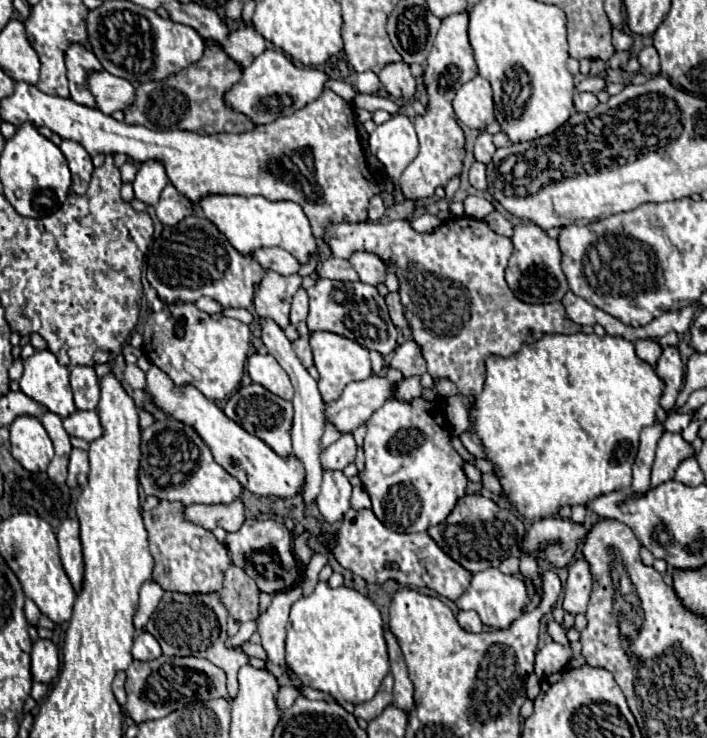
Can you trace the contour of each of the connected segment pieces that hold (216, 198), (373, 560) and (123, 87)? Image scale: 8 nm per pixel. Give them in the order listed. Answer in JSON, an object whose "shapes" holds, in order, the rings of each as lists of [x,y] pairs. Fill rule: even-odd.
{"shapes":[[[[205,195],[197,207],[201,209],[203,217],[209,219],[245,257],[253,257],[253,253],[261,247],[281,247],[289,251],[299,263],[307,263],[309,255],[317,251],[309,219],[293,201],[267,201],[263,197],[241,195]]],[[[349,509],[345,513],[331,551],[341,567],[363,577],[367,583],[385,583],[387,579],[393,579],[399,585],[429,587],[451,601],[457,601],[473,579],[473,573],[453,561],[429,533],[395,533],[387,529],[371,509]]],[[[107,71],[91,75],[89,87],[95,95],[97,109],[105,115],[111,115],[117,109],[127,109],[135,103],[135,87],[127,79],[119,79]]]]}

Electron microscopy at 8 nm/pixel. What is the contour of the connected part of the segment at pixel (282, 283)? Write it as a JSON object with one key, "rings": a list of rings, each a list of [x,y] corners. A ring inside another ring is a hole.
{"rings":[[[265,271],[257,291],[255,291],[255,309],[259,315],[273,319],[281,329],[289,325],[291,299],[301,287],[301,275],[283,277],[275,271]]]}

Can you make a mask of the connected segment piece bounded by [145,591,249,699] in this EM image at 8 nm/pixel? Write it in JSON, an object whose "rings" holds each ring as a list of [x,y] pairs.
{"rings":[[[167,591],[163,599],[159,601],[155,613],[151,615],[149,623],[145,629],[155,635],[159,641],[163,655],[193,655],[193,657],[205,657],[213,665],[221,667],[227,673],[227,687],[231,699],[235,697],[235,691],[239,689],[237,674],[239,667],[243,667],[249,657],[245,653],[229,651],[225,649],[225,639],[227,639],[227,609],[221,603],[219,593],[173,593]]]}

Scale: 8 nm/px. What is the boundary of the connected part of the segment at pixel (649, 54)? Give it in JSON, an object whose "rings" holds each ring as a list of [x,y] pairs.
{"rings":[[[645,47],[641,49],[641,53],[637,55],[639,57],[639,63],[641,67],[647,71],[647,73],[659,73],[659,55],[655,51],[655,47]]]}

